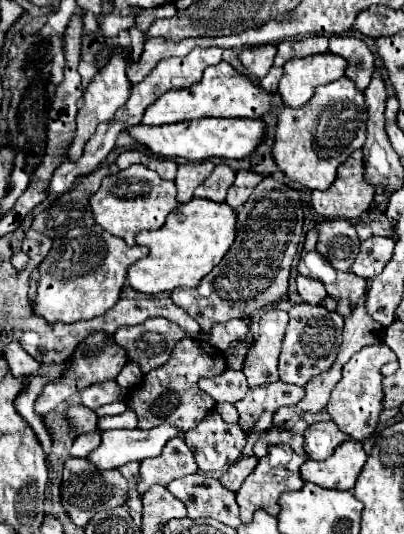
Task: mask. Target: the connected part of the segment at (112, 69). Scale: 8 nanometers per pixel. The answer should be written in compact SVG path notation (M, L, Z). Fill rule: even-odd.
M117 48L108 62L108 64L93 78L89 90L85 90L83 94L83 104L77 112L77 132L75 132L75 140L69 148L69 160L77 160L81 154L83 154L83 146L87 144L87 140L95 134L95 128L99 122L105 122L105 120L111 120L115 116L115 112L127 102L129 98L129 92L131 92L131 82L127 78L127 66L129 66L129 58L127 54L122 52L122 48Z

